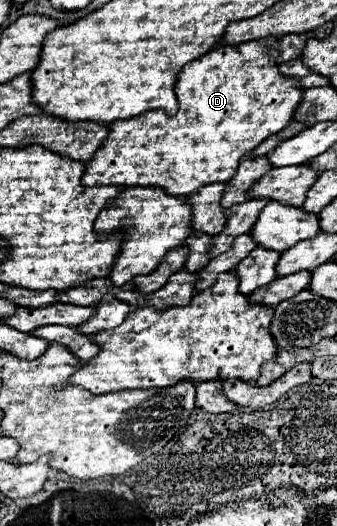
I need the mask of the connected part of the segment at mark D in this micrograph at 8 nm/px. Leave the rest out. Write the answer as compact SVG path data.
M260 39L260 41L248 41L248 43L240 43L240 47L214 47L212 51L208 51L204 57L188 63L182 67L178 81L176 81L176 99L178 99L178 113L174 117L168 117L166 111L148 111L136 119L128 119L128 121L114 121L108 125L108 137L104 139L104 143L98 147L98 151L92 155L92 159L86 163L86 173L82 175L82 185L84 187L94 187L94 185L116 185L116 187L162 187L168 195L174 197L186 197L194 191L198 191L204 185L210 183L228 183L228 179L232 179L232 175L236 173L236 167L240 163L240 159L250 153L252 149L256 149L266 137L282 131L290 119L294 117L294 111L302 99L302 91L294 87L292 79L284 79L278 71L276 71L276 59L278 55L278 39Z

